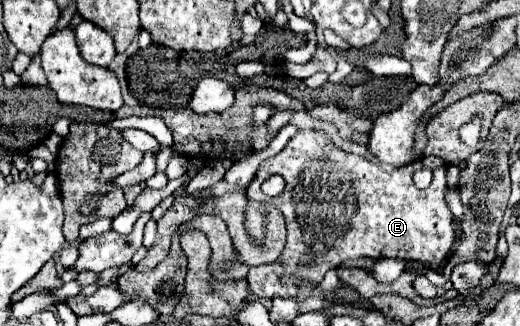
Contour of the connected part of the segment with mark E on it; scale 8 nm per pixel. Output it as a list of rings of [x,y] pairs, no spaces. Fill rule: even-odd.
[[[304,130],[298,132],[286,148],[276,154],[274,158],[268,158],[260,164],[260,170],[252,184],[248,186],[248,200],[254,202],[248,206],[248,232],[252,238],[260,240],[262,238],[262,214],[258,210],[260,204],[276,204],[280,212],[284,214],[286,220],[286,248],[280,254],[280,258],[272,264],[260,264],[252,266],[248,272],[248,286],[250,292],[258,298],[276,298],[276,296],[294,296],[296,286],[300,284],[302,278],[308,278],[312,282],[320,282],[324,274],[330,268],[340,266],[346,258],[400,258],[400,260],[420,260],[430,264],[432,268],[438,268],[444,264],[444,260],[452,252],[454,244],[454,226],[452,226],[452,212],[448,210],[446,202],[446,164],[444,160],[436,156],[422,156],[410,164],[404,164],[400,168],[394,168],[392,172],[382,170],[376,162],[366,160],[364,156],[344,152],[338,148],[326,132],[322,130]],[[418,166],[428,166],[434,174],[432,184],[426,190],[418,190],[412,184],[412,170]],[[270,174],[282,174],[286,180],[286,188],[280,196],[272,198],[260,192],[260,184],[270,176]]]

